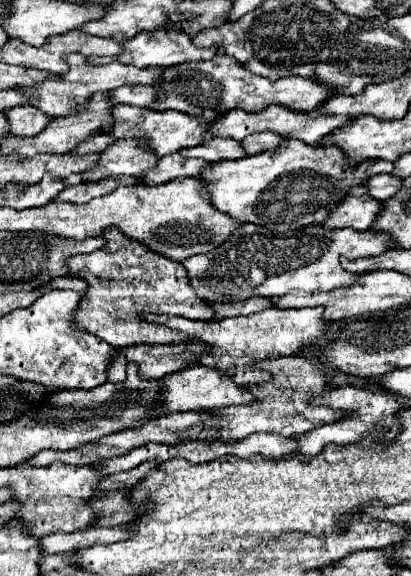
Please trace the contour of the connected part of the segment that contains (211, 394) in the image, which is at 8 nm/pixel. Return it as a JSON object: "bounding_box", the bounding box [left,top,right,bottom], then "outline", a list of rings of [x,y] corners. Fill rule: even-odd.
{"bounding_box":[163,366,253,412],"outline":[[[191,366],[181,372],[165,376],[163,388],[165,388],[165,396],[163,396],[165,412],[187,412],[187,410],[215,412],[225,406],[253,402],[253,392],[249,392],[249,388],[241,388],[233,384],[233,380],[229,380],[229,376],[221,376],[217,368],[205,368],[205,366]]]}

